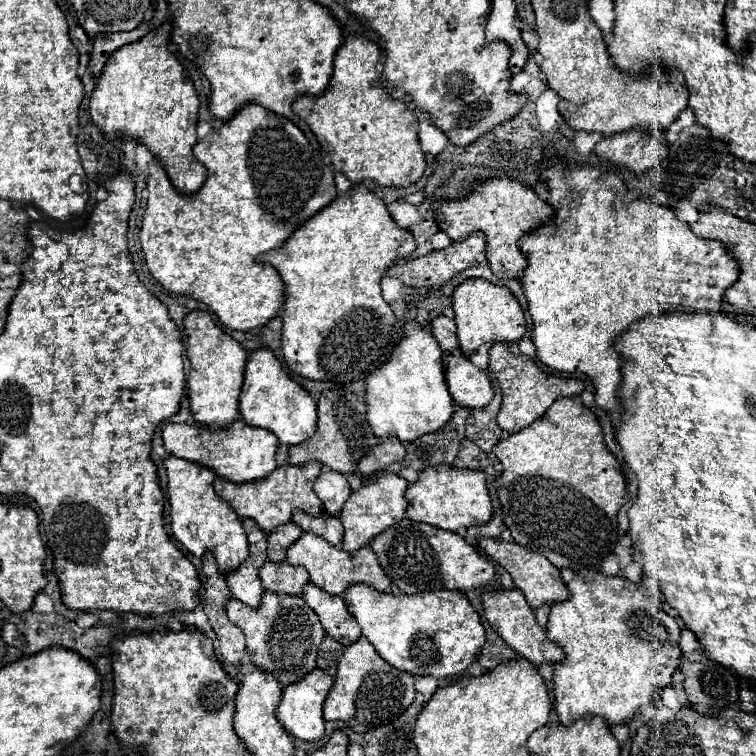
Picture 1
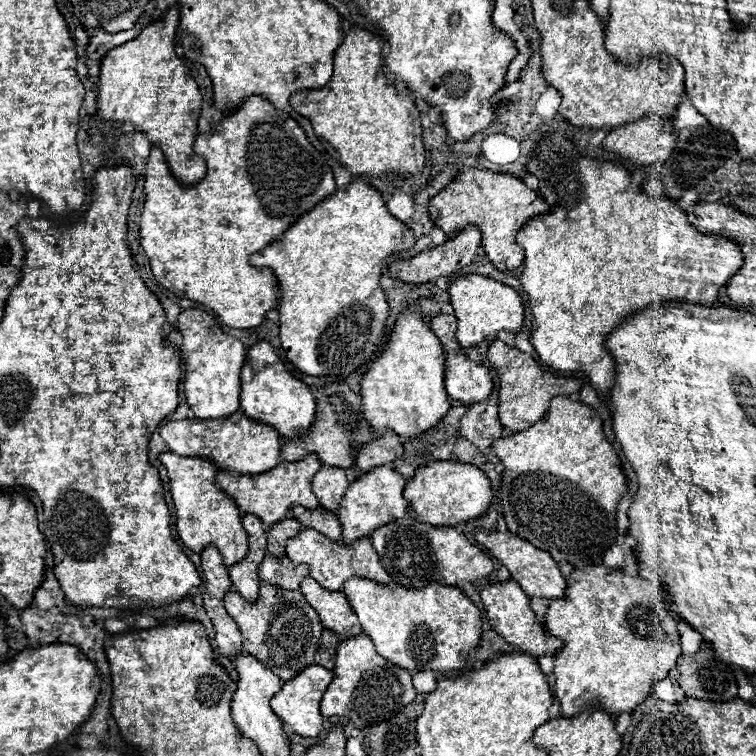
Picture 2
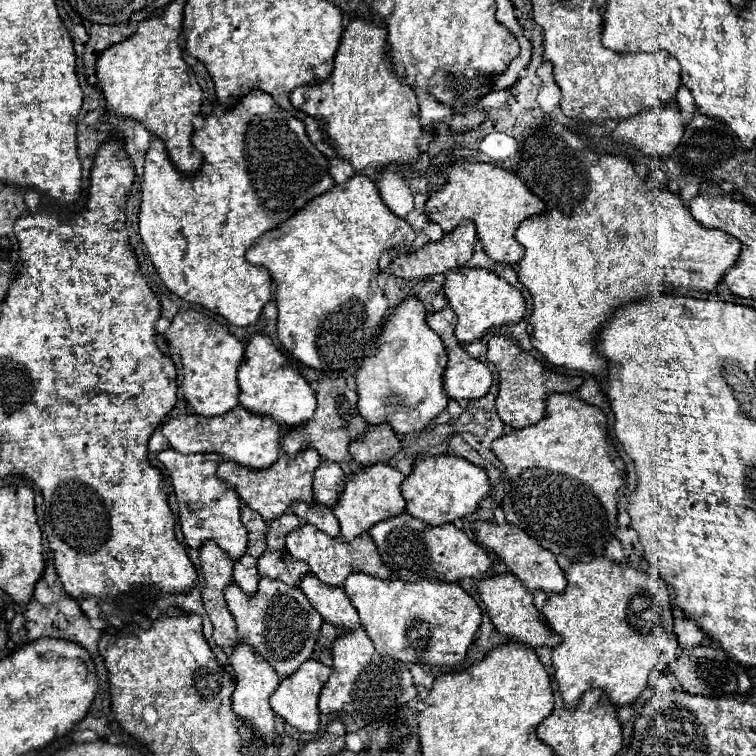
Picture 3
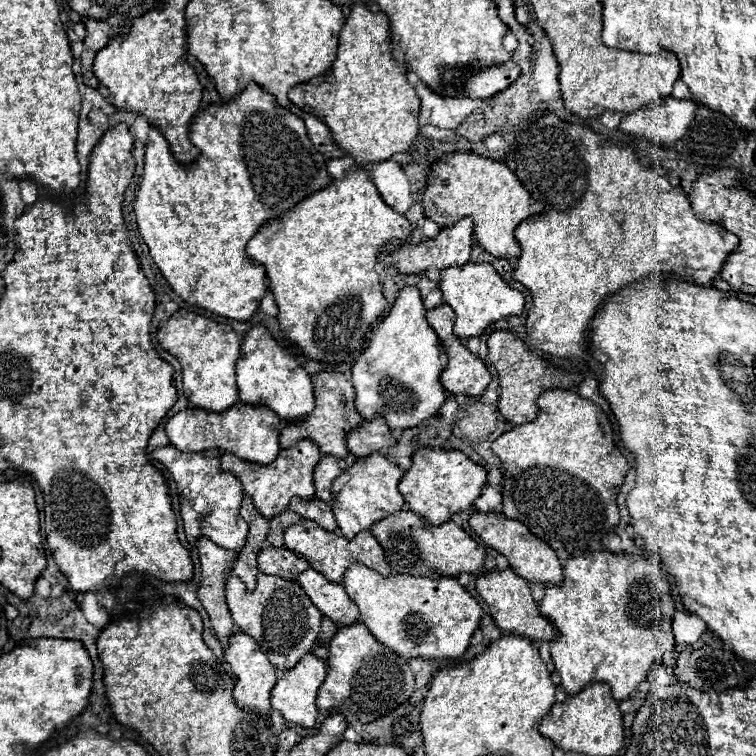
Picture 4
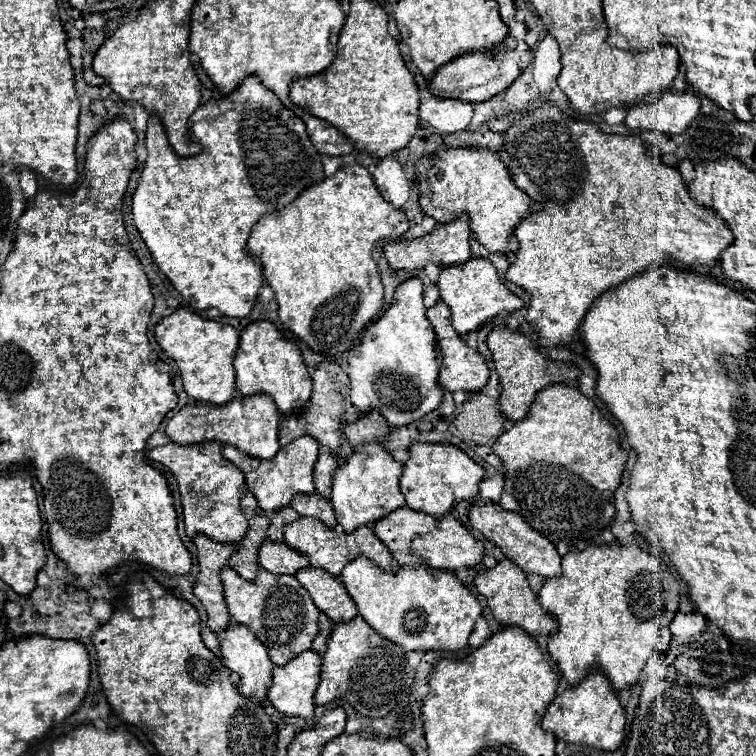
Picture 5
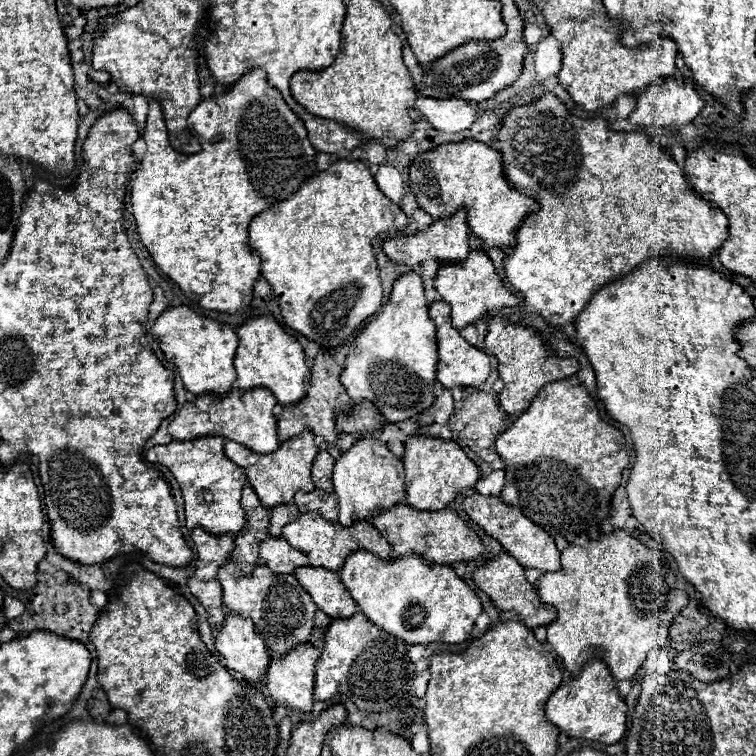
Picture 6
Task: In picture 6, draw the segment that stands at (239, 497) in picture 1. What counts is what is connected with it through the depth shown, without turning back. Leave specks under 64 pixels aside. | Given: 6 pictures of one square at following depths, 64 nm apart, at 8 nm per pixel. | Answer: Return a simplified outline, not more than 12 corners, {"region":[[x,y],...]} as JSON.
{"region":[[310,430],[256,454],[232,440],[224,452],[246,470],[264,508],[314,490],[320,448]]}

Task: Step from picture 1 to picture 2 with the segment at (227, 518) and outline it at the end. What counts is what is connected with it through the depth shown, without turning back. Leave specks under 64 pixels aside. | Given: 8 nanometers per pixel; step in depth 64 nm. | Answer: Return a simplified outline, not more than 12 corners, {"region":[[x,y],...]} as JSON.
{"region":[[160,454],[182,542],[226,566],[248,554],[236,502],[208,458]]}

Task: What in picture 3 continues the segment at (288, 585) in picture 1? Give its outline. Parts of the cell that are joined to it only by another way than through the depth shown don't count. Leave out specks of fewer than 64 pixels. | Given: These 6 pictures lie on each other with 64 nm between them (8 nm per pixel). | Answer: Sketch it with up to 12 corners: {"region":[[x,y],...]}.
{"region":[[266,550],[258,558],[262,576],[298,586],[310,572],[286,550]]}

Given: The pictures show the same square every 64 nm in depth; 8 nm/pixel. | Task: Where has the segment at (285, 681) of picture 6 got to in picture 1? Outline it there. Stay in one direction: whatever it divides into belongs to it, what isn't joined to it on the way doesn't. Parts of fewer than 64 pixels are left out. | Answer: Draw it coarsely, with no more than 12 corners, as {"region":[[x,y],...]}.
{"region":[[320,668],[282,690],[276,718],[312,742],[324,734],[332,678]]}

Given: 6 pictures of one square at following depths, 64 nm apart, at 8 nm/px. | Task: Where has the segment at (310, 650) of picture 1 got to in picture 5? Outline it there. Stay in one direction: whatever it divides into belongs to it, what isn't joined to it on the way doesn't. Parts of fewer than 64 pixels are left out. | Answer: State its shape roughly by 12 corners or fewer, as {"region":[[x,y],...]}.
{"region":[[230,566],[232,618],[282,666],[310,648],[320,610],[296,578]]}

